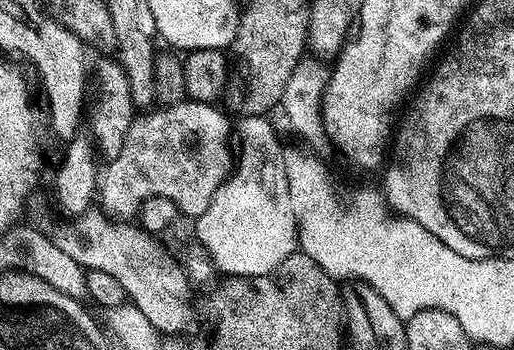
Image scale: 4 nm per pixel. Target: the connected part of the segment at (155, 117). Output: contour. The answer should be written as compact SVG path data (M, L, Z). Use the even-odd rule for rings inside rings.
M184 101L160 106L150 113L136 114L129 125L129 133L125 133L125 145L121 145L121 153L106 160L107 168L103 167L98 176L98 196L102 196L119 217L134 216L144 200L153 195L169 197L169 201L177 205L180 216L197 217L205 213L205 209L209 209L209 201L213 201L213 193L217 193L219 186L233 171L233 123L231 127L230 121L217 108L218 106L206 103Z

